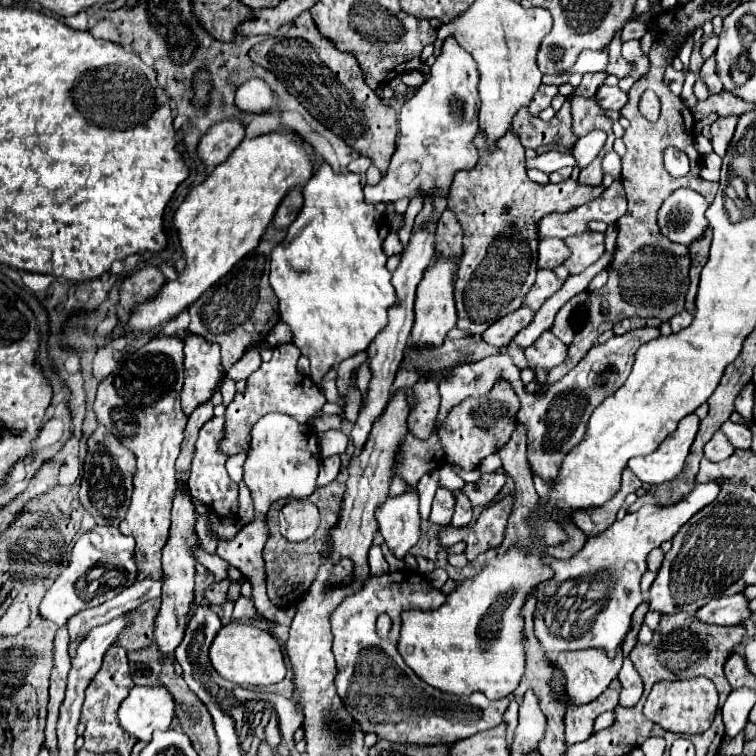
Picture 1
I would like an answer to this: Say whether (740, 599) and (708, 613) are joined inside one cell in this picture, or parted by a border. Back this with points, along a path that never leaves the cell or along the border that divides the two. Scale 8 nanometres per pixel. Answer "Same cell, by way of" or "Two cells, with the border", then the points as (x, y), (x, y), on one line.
Same cell, by way of (708, 609)

